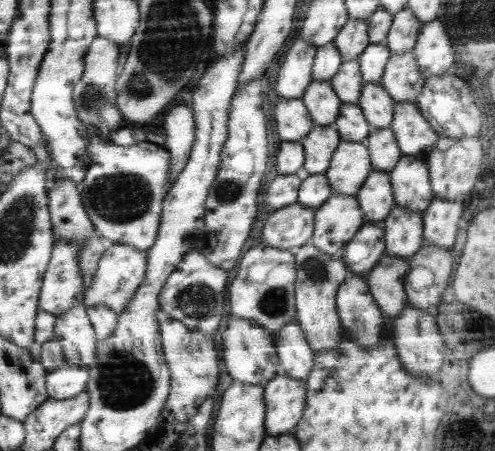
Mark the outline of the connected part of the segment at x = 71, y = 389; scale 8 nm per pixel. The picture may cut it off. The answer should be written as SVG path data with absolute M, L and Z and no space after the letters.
M68 362L65 366L50 370L48 391L53 399L69 400L89 391L90 367Z

